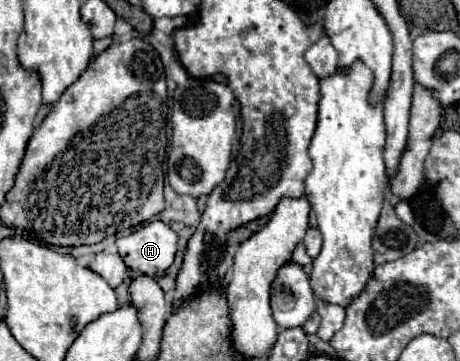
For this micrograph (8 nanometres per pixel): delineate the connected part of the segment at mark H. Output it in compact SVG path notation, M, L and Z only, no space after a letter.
M153 220L129 236L119 238L117 250L131 270L159 278L173 264L177 234L167 224Z

